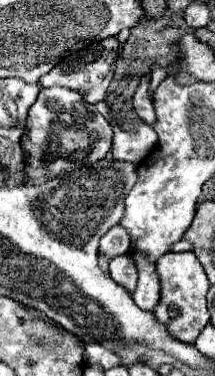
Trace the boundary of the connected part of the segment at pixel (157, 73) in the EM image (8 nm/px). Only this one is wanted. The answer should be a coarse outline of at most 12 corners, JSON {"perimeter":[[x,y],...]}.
{"perimeter":[[159,65],[151,69],[149,81],[149,97],[153,99],[153,91],[167,77],[167,71]]}

